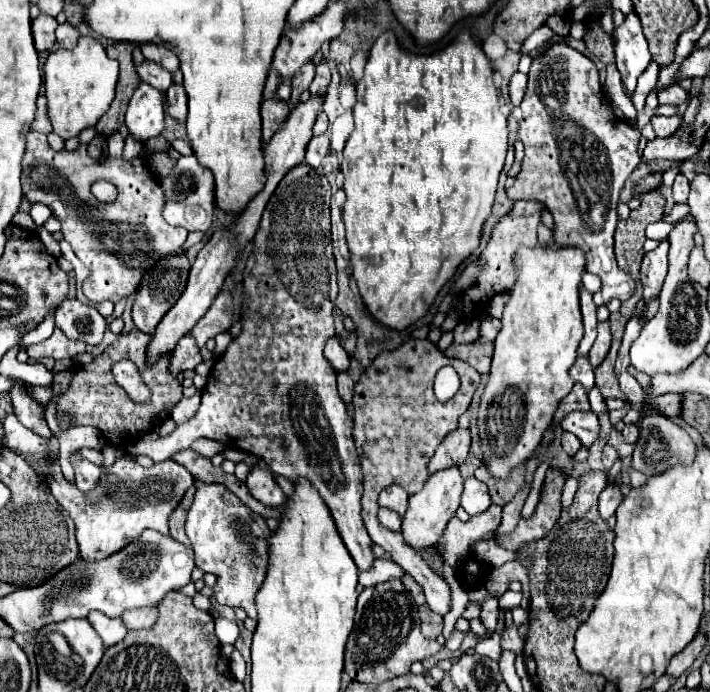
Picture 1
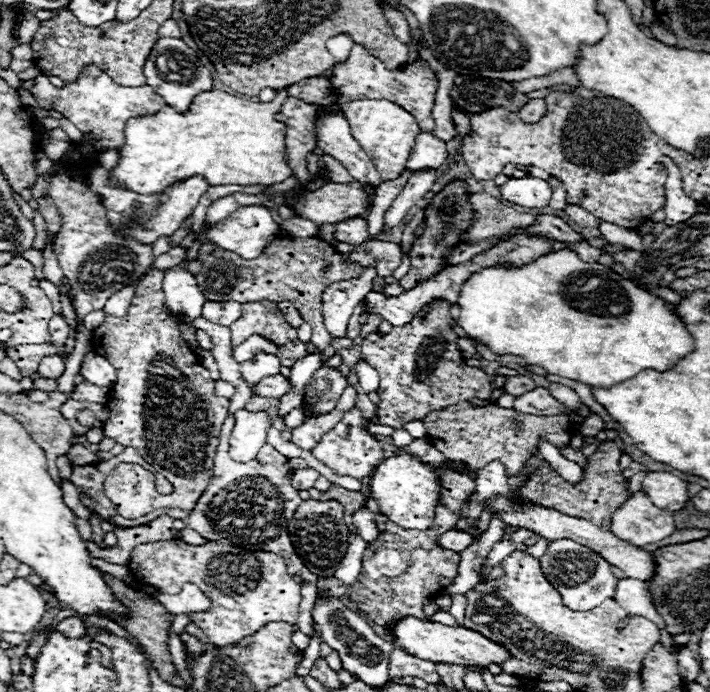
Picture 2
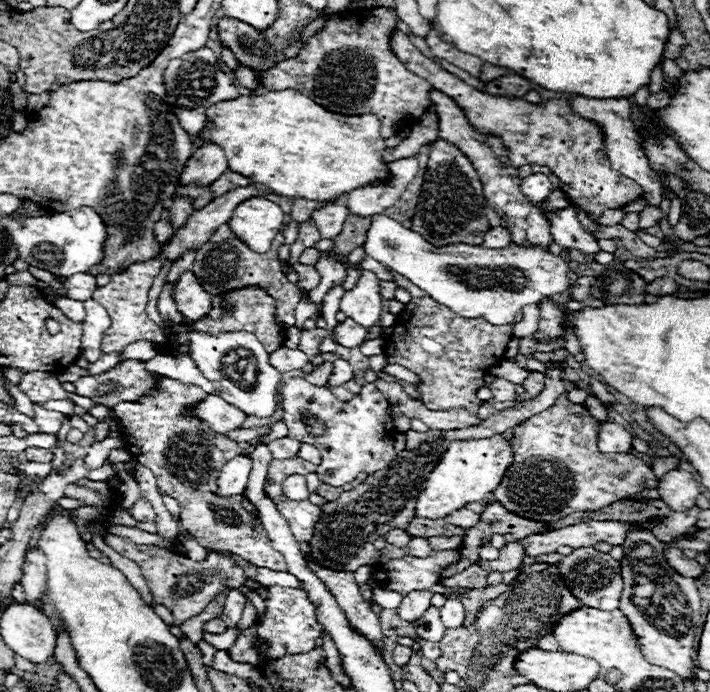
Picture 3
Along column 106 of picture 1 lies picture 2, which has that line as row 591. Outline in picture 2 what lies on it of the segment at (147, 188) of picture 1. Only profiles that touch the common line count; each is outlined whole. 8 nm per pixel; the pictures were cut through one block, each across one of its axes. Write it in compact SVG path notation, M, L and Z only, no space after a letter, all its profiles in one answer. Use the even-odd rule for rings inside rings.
M180 538L158 540L134 548L130 570L136 582L166 594L178 594L186 582L196 584L210 598L210 608L206 612L194 612L192 620L214 646L234 644L268 622L296 624L298 618L300 586L288 574L284 558L272 552L248 552L220 542L192 546Z

